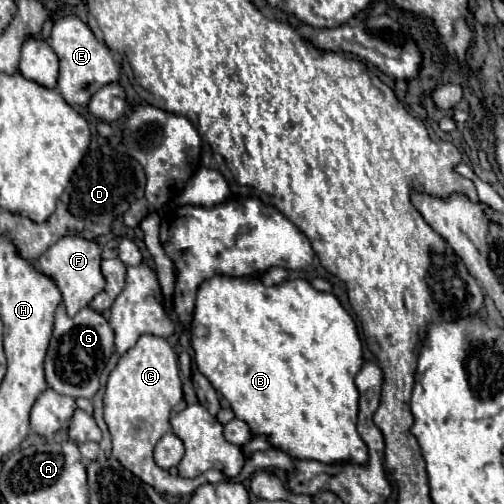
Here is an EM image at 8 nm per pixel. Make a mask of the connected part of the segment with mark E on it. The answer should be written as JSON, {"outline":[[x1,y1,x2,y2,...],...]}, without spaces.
{"outline":[[63,15,53,23,49,45,59,57,59,93,71,105,87,105,95,91,119,79,119,65,115,63,111,49,101,43,77,15]]}

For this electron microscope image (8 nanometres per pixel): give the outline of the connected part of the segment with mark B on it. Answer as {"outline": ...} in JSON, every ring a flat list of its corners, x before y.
{"outline":[[215,275,201,283,197,291,197,301,193,309,193,321,191,321,191,347,195,351,195,363,199,371,211,381,211,385,231,403,231,409,235,411,235,417,249,423,255,435,267,435,269,441,285,451,291,457,297,459,315,459,321,463,333,463,333,461,351,461,351,463,367,463,367,445,357,433,357,409,359,409,359,393,355,387,355,375,359,373,363,365,363,353,361,353,361,339,357,335,355,321,351,315,343,309,339,299,333,293,323,293,311,287,305,279,287,279,279,285,265,287,259,279,251,277,227,277,227,275]]}

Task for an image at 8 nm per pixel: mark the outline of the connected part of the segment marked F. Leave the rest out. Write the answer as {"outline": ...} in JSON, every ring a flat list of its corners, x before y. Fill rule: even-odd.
{"outline":[[63,237,59,239,53,247,49,247,39,259,39,271,43,271,45,275,49,275,57,287,61,289,63,295,63,303,67,307,67,313,73,317,79,309,87,307,89,301,103,291,105,287,105,279,101,273,101,247,93,241,93,239,85,239,85,237]]}

